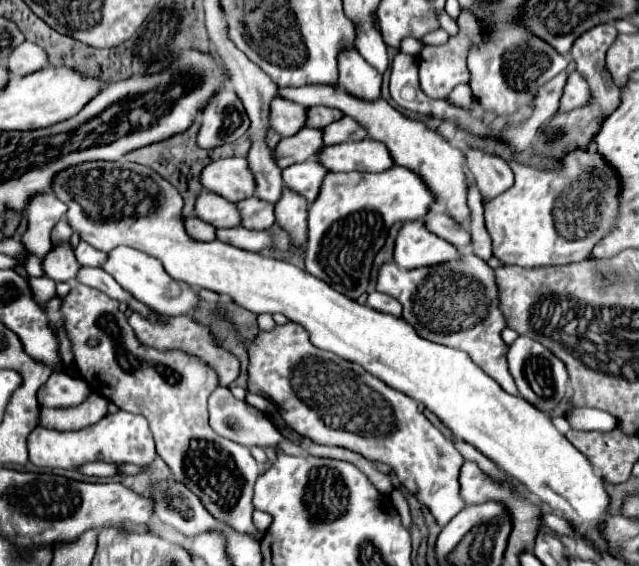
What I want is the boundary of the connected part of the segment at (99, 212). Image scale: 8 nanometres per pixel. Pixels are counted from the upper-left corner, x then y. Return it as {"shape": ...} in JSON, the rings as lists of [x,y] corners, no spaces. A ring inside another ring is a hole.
{"shape":[[[114,161],[114,163],[82,163],[82,165],[78,165],[78,167],[70,167],[70,169],[66,169],[66,171],[62,171],[62,175],[58,175],[58,179],[54,179],[54,195],[58,195],[58,199],[62,199],[66,205],[68,205],[68,213],[66,213],[66,217],[68,217],[68,221],[70,221],[70,225],[72,225],[72,229],[74,231],[78,231],[80,233],[80,237],[82,237],[82,241],[88,241],[90,245],[94,245],[94,247],[98,247],[100,251],[104,251],[104,253],[108,253],[108,251],[112,251],[114,247],[118,247],[118,245],[128,245],[128,247],[134,247],[134,249],[138,249],[138,251],[142,251],[142,253],[146,253],[146,255],[152,255],[152,257],[156,257],[160,263],[162,263],[162,267],[164,267],[164,271],[172,277],[172,279],[178,279],[178,281],[184,281],[184,283],[190,283],[192,287],[204,287],[204,289],[210,289],[210,291],[214,291],[214,293],[218,293],[218,295],[228,295],[228,297],[232,297],[232,301],[236,303],[236,305],[240,305],[240,307],[244,307],[244,309],[248,309],[248,311],[252,311],[252,313],[270,313],[270,315],[274,315],[274,313],[282,313],[284,317],[288,317],[290,321],[294,321],[294,323],[298,323],[298,325],[302,325],[306,331],[308,331],[308,335],[310,335],[310,341],[312,341],[312,345],[316,345],[318,349],[324,349],[324,351],[330,351],[330,353],[334,353],[334,355],[338,355],[338,357],[342,357],[342,359],[348,359],[348,361],[352,361],[352,363],[356,363],[356,365],[360,365],[360,367],[364,367],[370,375],[374,375],[374,377],[378,377],[380,381],[384,381],[388,387],[392,387],[392,389],[396,389],[396,391],[400,391],[400,393],[404,393],[404,395],[408,395],[408,397],[412,397],[414,401],[418,401],[418,403],[422,403],[428,411],[432,411],[452,433],[454,433],[454,437],[456,439],[460,439],[460,441],[466,441],[466,443],[470,443],[472,447],[476,447],[478,451],[482,451],[488,459],[492,459],[506,475],[510,475],[512,479],[516,479],[522,487],[526,487],[540,503],[544,503],[544,505],[548,505],[552,511],[560,511],[566,519],[568,519],[568,523],[574,527],[574,531],[582,531],[582,525],[584,523],[588,523],[588,527],[586,527],[586,531],[584,531],[584,535],[586,537],[598,537],[600,541],[604,541],[604,537],[602,537],[602,527],[604,527],[604,517],[608,515],[608,507],[610,507],[610,495],[606,493],[606,489],[604,489],[604,481],[602,481],[602,477],[596,473],[596,469],[590,465],[590,461],[574,447],[574,445],[570,445],[568,443],[568,439],[552,425],[552,419],[544,413],[544,411],[538,411],[534,405],[530,405],[530,403],[526,403],[526,399],[522,399],[520,395],[510,395],[510,393],[506,393],[492,377],[488,377],[472,359],[470,359],[470,355],[466,355],[464,351],[458,351],[458,349],[452,349],[452,347],[446,347],[446,345],[438,345],[438,343],[432,343],[432,341],[426,341],[426,339],[422,339],[416,331],[414,331],[414,327],[410,327],[410,323],[406,323],[404,319],[394,319],[392,315],[386,315],[386,313],[380,313],[380,311],[374,311],[374,309],[370,309],[368,305],[358,305],[356,301],[352,301],[352,299],[348,299],[346,295],[342,295],[342,293],[338,293],[338,291],[334,291],[332,287],[328,287],[326,283],[322,283],[322,279],[316,279],[314,275],[310,275],[310,273],[306,273],[306,271],[302,271],[302,269],[298,269],[298,267],[294,267],[294,265],[290,265],[290,263],[284,263],[284,261],[278,261],[278,259],[272,259],[272,257],[266,257],[266,255],[262,255],[262,253],[250,253],[250,251],[242,251],[242,249],[238,249],[238,247],[232,247],[232,245],[226,245],[226,243],[222,243],[222,241],[212,241],[212,243],[202,243],[202,241],[196,241],[196,239],[192,239],[188,233],[186,233],[186,229],[184,229],[184,215],[182,215],[182,207],[184,207],[184,199],[182,199],[182,195],[178,193],[178,189],[172,185],[172,183],[168,183],[166,179],[162,179],[156,171],[152,171],[150,167],[144,167],[144,165],[138,165],[138,163],[130,163],[130,161]]]}

